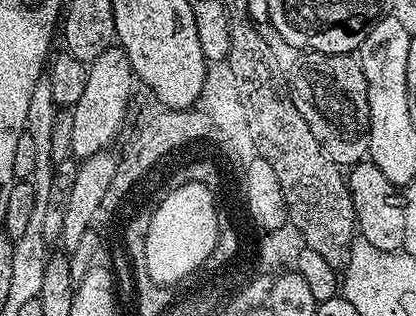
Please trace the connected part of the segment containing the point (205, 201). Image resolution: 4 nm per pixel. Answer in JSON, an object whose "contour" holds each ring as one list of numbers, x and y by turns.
{"contour":[[177,183,177,186,152,210,146,237,147,272,157,284,173,287,176,281,189,277,208,262,215,250,219,227,219,202,213,198,214,190,203,183]]}

